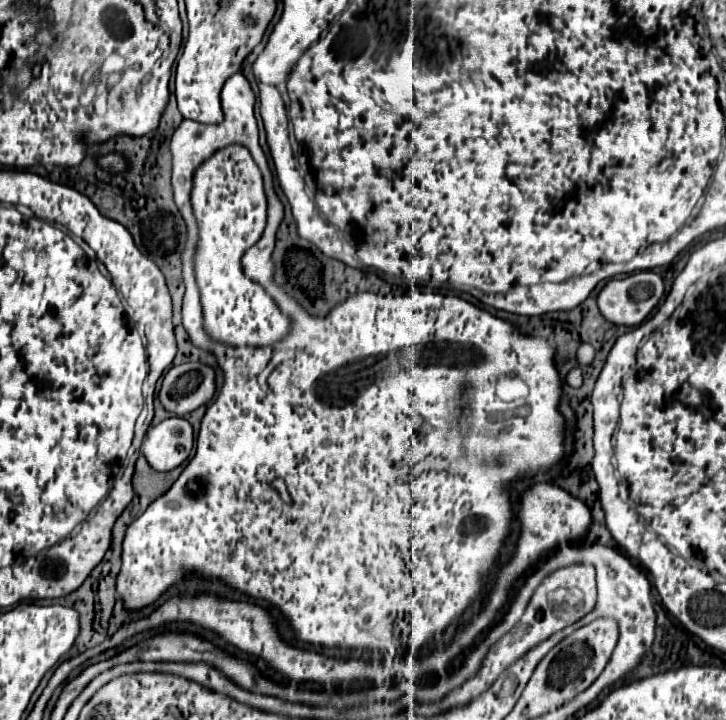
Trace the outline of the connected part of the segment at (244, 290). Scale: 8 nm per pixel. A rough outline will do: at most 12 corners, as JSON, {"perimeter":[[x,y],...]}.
{"perimeter":[[246,147],[196,169],[204,329],[232,347],[290,331],[240,257],[266,227]]}

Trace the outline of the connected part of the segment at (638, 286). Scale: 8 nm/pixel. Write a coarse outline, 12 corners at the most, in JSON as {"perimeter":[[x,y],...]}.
{"perimeter":[[652,271],[608,281],[598,307],[610,323],[636,327],[664,295]]}

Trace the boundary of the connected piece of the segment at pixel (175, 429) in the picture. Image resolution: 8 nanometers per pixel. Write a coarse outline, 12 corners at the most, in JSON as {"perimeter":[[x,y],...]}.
{"perimeter":[[170,417],[148,429],[142,453],[156,471],[188,459],[192,425]]}

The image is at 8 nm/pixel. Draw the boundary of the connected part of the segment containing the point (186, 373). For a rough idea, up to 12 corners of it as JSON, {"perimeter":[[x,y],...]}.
{"perimeter":[[200,361],[162,381],[166,411],[186,415],[216,393],[216,371]]}

